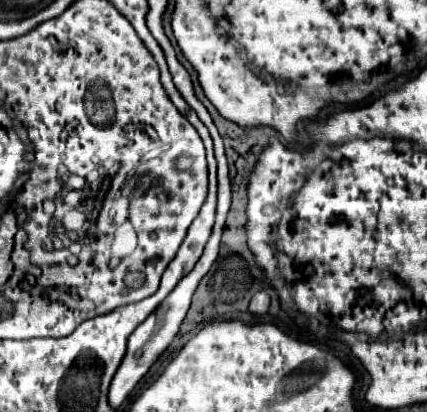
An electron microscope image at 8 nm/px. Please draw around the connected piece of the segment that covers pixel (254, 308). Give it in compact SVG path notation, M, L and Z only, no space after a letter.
M258 291L249 304L249 312L255 316L266 315L270 306L270 297L264 291Z

